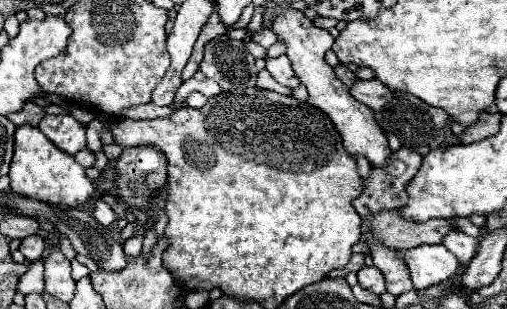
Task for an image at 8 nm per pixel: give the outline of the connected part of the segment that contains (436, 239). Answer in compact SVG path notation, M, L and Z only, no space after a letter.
M382 211L374 215L372 225L374 237L378 237L378 241L402 251L418 247L422 243L442 243L442 237L454 229L450 219L430 219L426 223L416 223L406 221L400 211Z

